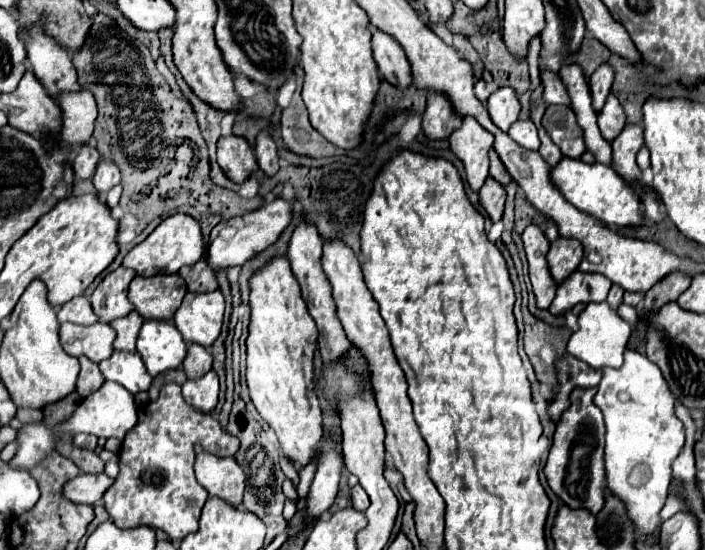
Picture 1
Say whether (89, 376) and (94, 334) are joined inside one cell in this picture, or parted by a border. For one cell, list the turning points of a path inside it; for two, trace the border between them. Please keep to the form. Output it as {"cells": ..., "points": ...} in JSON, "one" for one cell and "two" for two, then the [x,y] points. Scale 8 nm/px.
{"cells":"two","points":[[78,359],[80,356],[84,355],[87,356],[92,362],[99,363]]}

